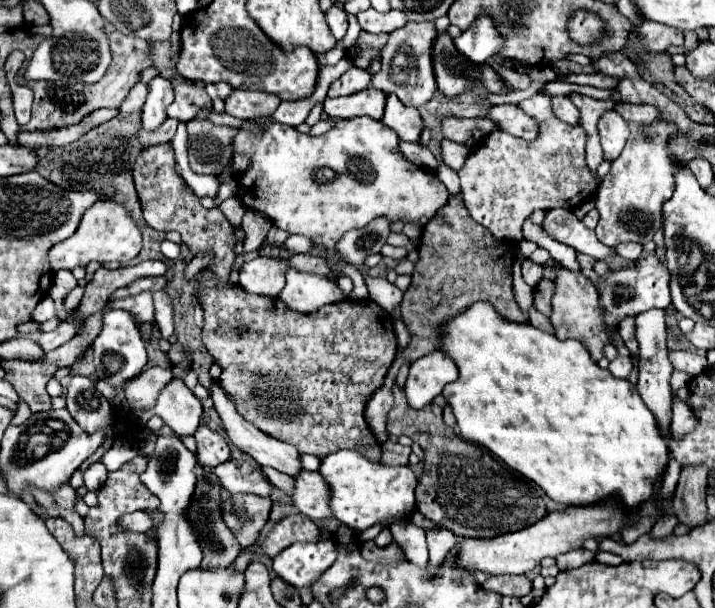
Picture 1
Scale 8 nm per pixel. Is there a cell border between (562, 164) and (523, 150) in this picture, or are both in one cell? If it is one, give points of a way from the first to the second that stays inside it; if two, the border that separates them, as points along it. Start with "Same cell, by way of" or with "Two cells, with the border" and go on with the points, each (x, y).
Same cell, by way of (538, 169)

